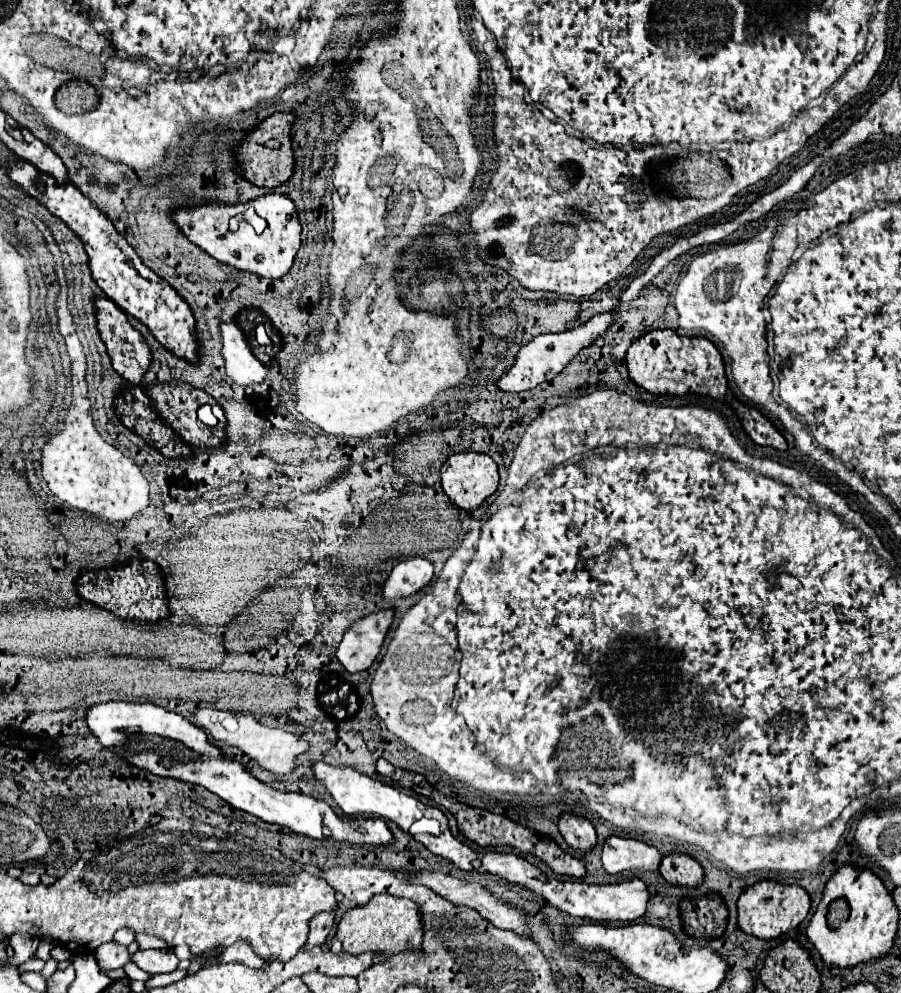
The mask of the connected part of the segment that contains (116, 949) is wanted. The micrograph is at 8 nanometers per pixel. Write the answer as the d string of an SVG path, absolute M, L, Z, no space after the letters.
M110 941L100 945L100 949L96 949L96 961L102 971L112 971L118 967L124 967L130 961L130 955L126 947L120 947L114 941Z

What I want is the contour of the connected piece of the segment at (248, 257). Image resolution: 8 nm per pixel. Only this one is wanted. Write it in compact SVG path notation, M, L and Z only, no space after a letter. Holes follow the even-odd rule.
M270 193L250 203L234 205L234 207L222 205L222 203L206 203L196 209L176 209L174 221L184 231L184 235L190 237L192 243L202 247L206 253L210 253L220 263L226 263L240 271L256 273L266 279L282 279L284 275L288 275L294 265L294 257L300 249L302 225L298 219L298 209L294 201L282 193ZM248 207L254 207L254 211L268 221L268 227L264 229L264 233L260 235L254 233L252 225L248 225L246 221L240 221L238 227L232 229L230 221L242 215Z

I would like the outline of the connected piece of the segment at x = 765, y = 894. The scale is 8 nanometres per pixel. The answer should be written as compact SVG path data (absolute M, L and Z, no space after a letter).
M760 881L748 887L738 899L738 929L758 939L776 939L804 921L810 909L808 893L798 885L780 885L774 881Z

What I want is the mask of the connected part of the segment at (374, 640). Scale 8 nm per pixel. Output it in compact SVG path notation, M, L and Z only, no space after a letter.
M384 609L356 621L346 633L336 651L338 661L348 673L366 671L380 653L382 641L390 629L394 611Z

